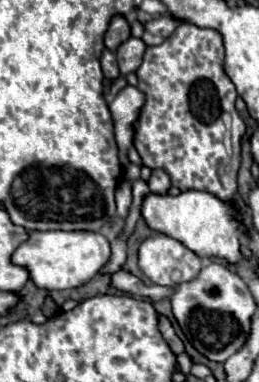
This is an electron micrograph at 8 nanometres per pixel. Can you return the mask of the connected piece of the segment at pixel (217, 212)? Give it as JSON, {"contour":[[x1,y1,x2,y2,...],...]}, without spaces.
{"contour":[[179,193,177,197,173,195,147,195,147,199,143,201,143,209,141,209,143,217,147,219,147,225,159,233,165,233,177,241,181,241,187,249,191,249,193,253,197,253,199,257,207,259,211,255,217,255,217,257,223,257,227,259,229,263,243,263,243,255,239,251,241,247,241,237,243,237,243,231,239,227,239,223,235,221,235,211,231,209,231,205,227,205,225,201,219,201,217,197,211,197,211,193]]}

